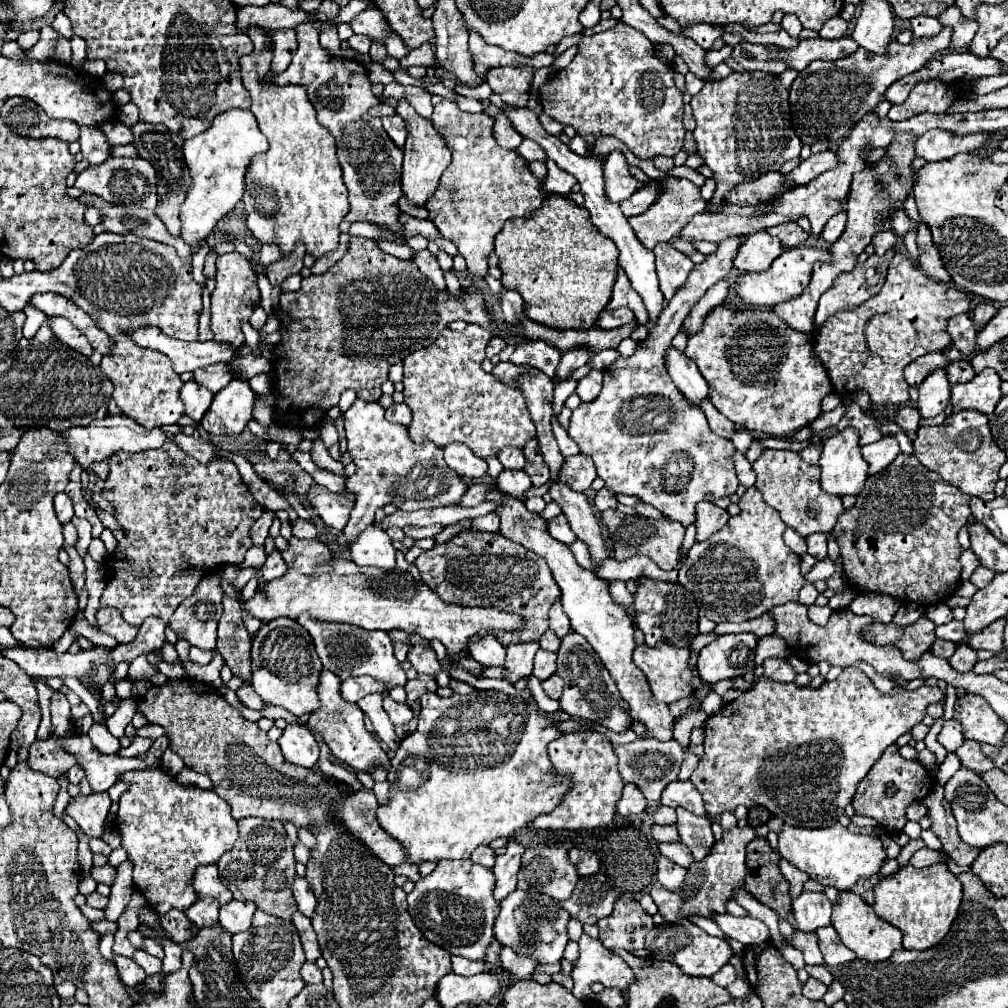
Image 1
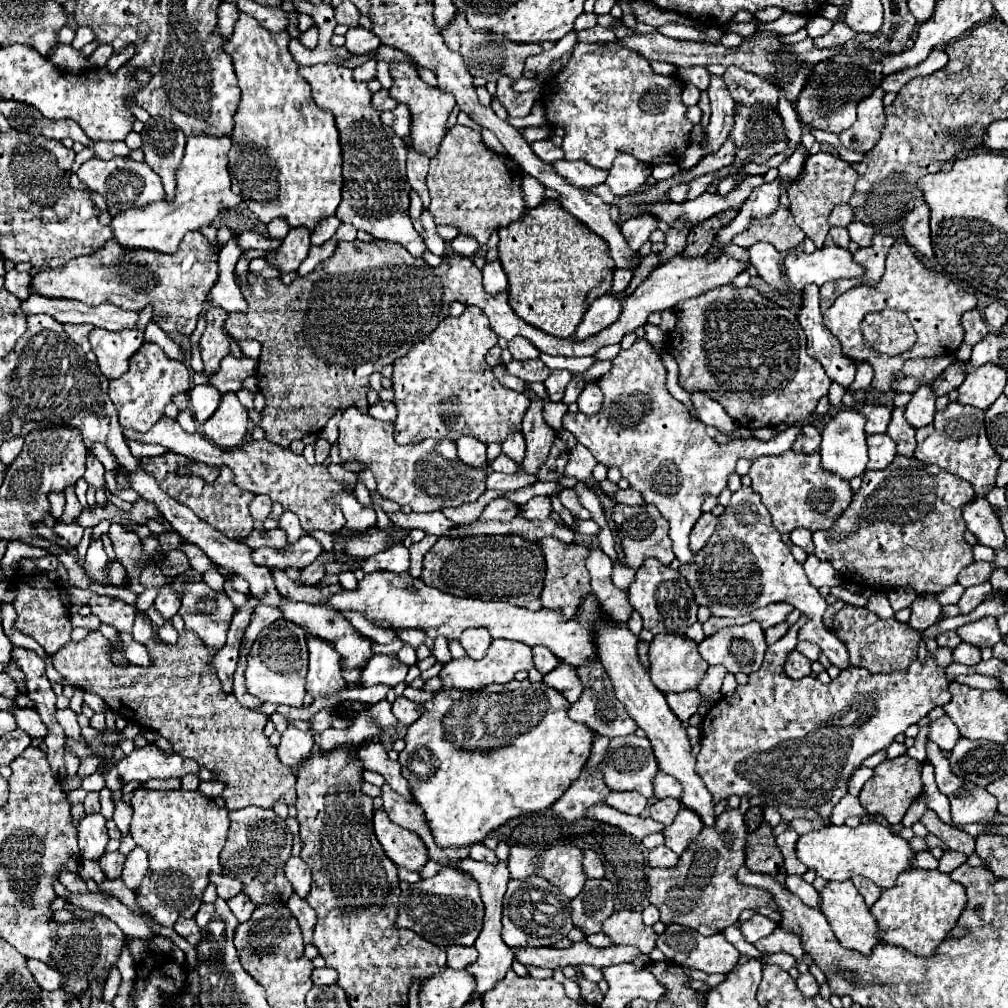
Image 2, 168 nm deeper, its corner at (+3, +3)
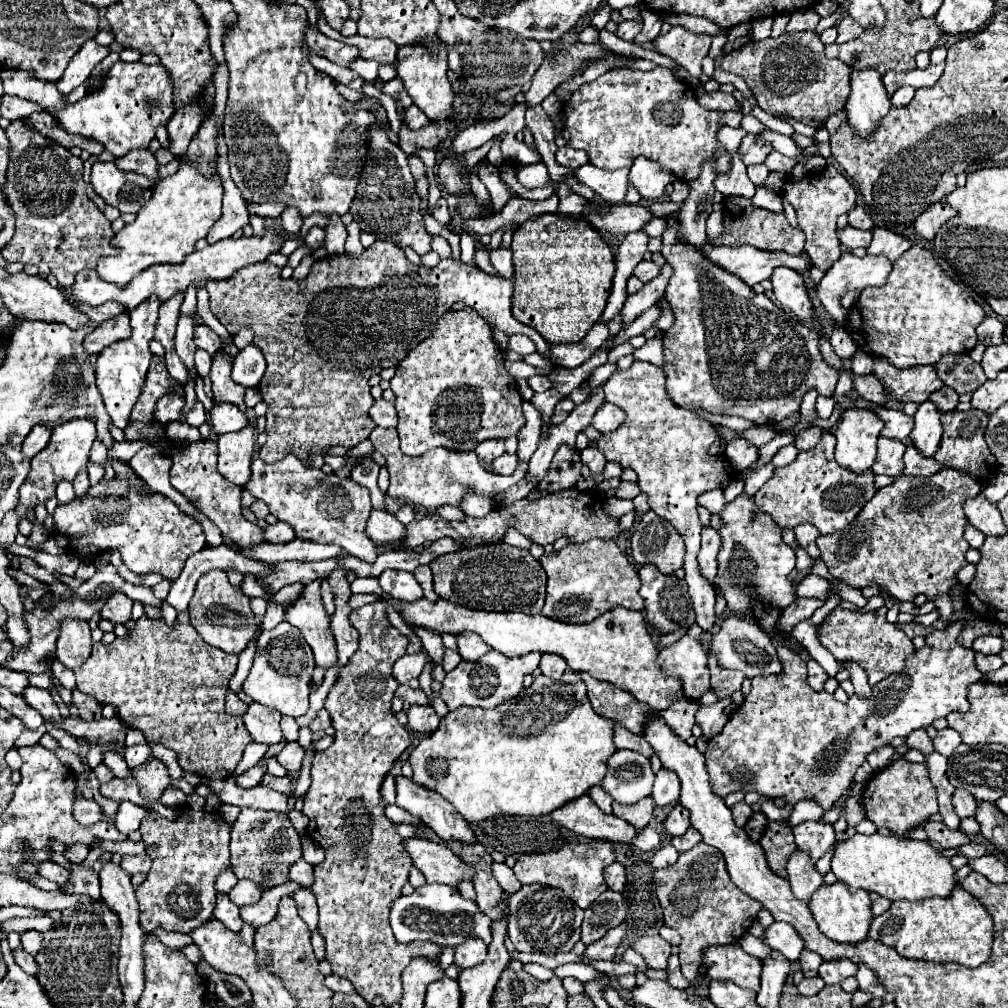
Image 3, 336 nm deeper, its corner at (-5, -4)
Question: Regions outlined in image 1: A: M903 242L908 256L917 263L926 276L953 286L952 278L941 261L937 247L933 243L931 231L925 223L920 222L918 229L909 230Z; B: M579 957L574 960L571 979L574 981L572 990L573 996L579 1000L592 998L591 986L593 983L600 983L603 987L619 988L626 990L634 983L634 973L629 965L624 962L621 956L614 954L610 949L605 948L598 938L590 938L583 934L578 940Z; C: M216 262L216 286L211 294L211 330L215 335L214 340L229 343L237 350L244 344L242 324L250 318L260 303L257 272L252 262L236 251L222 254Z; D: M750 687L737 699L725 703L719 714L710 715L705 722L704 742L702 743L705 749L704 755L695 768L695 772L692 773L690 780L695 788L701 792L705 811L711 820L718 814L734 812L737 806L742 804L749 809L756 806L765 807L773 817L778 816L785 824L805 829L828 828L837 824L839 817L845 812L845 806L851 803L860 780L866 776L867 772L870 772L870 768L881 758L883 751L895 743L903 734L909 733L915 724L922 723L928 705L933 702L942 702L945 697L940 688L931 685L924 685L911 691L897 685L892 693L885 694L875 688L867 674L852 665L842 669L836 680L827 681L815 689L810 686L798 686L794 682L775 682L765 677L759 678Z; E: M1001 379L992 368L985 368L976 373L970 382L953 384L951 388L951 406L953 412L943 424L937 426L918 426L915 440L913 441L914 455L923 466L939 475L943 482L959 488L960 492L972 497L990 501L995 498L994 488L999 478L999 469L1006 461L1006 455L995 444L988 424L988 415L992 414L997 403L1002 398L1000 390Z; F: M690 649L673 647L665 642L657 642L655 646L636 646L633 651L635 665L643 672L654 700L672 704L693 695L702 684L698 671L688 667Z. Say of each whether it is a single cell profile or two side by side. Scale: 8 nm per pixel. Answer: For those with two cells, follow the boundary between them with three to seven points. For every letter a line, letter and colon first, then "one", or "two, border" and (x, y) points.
A: two, border (918, 229), (915, 236), (919, 255), (917, 262)
B: one
C: one
D: one
E: two, border (954, 413), (963, 409), (975, 409), (987, 415)
F: one

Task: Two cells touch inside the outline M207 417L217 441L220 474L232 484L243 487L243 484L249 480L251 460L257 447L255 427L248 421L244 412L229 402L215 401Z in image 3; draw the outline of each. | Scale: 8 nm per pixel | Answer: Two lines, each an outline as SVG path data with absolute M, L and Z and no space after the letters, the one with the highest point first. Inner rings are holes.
M215 401L207 417L214 436L236 432L249 422L244 412L224 401Z
M252 422L236 432L215 436L218 448L218 468L220 474L237 486L249 480L251 460L256 449L255 427Z

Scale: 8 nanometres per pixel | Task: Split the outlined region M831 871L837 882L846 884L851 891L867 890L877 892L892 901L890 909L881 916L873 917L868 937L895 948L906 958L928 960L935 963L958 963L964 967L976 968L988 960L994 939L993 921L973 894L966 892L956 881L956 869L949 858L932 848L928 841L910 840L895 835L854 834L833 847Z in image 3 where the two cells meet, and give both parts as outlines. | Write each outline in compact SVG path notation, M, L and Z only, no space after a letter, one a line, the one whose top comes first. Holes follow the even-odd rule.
M854 834L833 847L831 871L837 882L846 884L851 891L877 892L890 901L917 901L923 898L950 896L959 885L956 869L949 858L932 848L928 841L910 840L895 835Z
M958 886L945 898L892 901L888 911L873 917L868 937L895 948L906 958L976 968L990 956L994 929L992 918L980 900Z

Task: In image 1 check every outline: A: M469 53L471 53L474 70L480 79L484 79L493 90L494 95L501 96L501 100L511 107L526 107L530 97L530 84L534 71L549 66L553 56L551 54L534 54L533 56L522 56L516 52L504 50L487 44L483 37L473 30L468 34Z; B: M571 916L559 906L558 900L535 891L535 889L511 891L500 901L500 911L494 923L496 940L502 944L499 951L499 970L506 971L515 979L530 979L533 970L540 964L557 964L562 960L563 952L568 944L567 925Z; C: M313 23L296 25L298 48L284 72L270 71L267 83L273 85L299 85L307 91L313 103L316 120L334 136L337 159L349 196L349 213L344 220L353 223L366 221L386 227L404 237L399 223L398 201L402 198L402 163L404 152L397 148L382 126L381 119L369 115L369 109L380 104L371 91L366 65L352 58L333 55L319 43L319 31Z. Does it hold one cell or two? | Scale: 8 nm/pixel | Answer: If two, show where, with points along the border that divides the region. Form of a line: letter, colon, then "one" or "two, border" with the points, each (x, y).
A: two, border (534, 70), (529, 66), (498, 65), (490, 67), (485, 72), (484, 78)
B: two, border (502, 946), (506, 945), (523, 955), (531, 956), (538, 964)
C: one

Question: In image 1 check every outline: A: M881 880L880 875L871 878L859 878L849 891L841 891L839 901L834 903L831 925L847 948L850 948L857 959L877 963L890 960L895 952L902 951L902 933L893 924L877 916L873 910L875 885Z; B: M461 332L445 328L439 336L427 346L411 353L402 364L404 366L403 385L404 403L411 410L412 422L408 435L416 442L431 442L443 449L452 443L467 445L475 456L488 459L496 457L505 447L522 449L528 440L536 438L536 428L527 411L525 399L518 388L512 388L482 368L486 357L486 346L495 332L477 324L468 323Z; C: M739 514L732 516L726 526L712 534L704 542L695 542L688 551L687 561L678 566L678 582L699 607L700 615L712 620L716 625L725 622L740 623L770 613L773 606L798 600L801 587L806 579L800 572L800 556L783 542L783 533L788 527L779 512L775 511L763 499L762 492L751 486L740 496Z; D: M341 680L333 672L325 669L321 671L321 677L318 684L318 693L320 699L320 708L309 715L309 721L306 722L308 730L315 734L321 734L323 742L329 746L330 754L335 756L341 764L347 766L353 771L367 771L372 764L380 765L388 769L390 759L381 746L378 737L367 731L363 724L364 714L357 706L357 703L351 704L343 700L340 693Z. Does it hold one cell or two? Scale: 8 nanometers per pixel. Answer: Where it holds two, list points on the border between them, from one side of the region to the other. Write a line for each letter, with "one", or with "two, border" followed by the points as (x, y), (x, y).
A: two, border (848, 891), (857, 893), (871, 905)
B: one
C: one
D: one

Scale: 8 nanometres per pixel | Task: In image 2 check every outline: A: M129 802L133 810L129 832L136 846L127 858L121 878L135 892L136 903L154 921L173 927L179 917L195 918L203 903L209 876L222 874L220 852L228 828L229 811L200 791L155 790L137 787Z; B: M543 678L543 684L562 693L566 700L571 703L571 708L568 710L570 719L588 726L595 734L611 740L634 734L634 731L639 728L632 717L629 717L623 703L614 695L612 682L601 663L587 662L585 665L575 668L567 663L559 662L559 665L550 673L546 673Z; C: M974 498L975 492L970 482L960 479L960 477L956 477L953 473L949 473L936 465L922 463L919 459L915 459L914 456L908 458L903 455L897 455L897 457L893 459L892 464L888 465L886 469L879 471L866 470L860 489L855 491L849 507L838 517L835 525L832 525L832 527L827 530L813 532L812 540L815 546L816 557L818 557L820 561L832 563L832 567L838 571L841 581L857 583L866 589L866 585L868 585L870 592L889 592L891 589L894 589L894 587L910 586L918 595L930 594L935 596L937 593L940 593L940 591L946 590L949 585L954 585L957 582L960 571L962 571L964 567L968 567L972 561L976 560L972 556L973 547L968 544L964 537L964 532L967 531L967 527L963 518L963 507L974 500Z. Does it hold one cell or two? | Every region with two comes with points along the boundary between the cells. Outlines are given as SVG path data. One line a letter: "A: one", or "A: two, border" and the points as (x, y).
A: two, border (136, 845), (147, 855), (148, 869), (134, 891)
B: two, border (576, 668), (577, 676), (584, 688), (579, 698), (571, 704)
C: one

